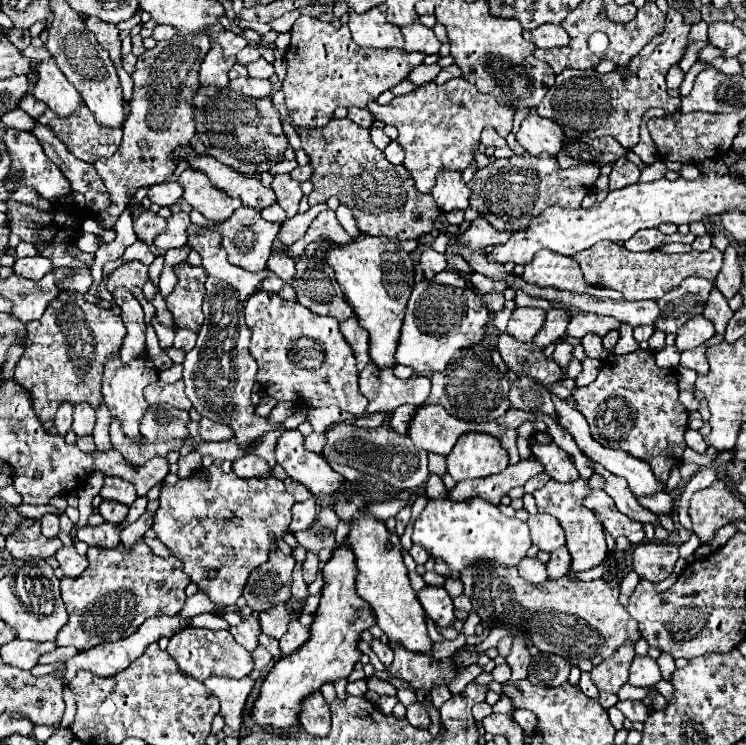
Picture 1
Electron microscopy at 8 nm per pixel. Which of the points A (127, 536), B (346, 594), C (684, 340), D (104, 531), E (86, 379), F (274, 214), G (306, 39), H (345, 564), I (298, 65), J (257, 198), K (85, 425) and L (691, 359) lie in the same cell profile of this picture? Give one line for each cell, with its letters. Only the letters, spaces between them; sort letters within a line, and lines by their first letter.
A
B H
C
D
E
F
G I
J
K
L

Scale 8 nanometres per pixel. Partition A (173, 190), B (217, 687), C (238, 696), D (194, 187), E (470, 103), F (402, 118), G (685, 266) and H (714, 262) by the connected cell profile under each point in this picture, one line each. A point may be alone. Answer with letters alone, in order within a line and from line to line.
A
B C
D
E F
G H

